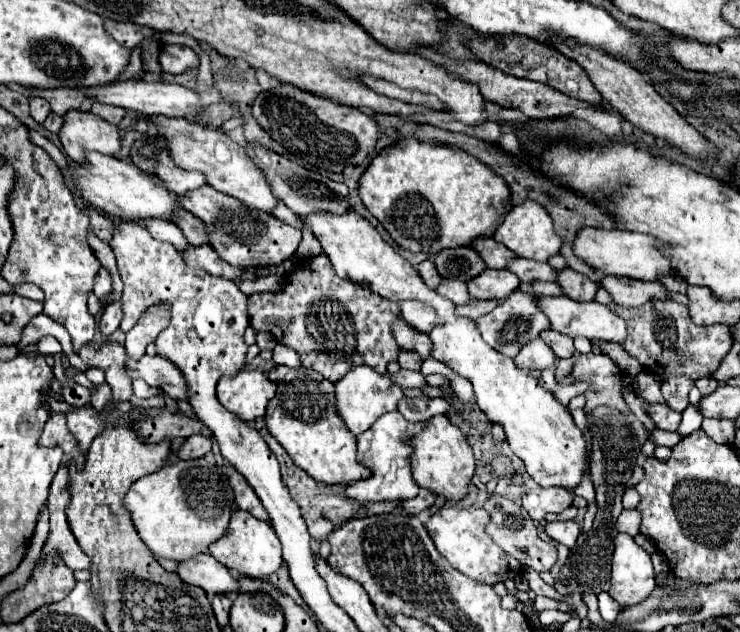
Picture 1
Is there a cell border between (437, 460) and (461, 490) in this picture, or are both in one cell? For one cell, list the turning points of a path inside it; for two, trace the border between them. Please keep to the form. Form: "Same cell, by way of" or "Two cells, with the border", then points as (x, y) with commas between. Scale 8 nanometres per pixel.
Same cell, by way of (452, 490)

